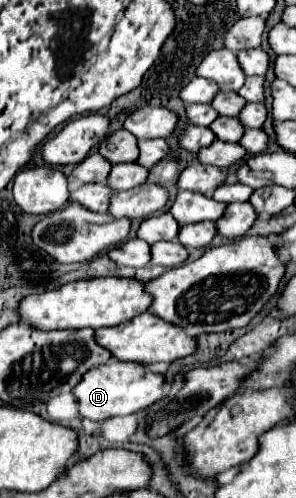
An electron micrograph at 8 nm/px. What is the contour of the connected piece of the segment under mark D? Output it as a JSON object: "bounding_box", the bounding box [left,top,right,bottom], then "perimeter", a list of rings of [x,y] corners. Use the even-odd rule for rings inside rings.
{"bounding_box":[72,358,164,422],"perimeter":[[[112,358],[108,364],[100,368],[92,368],[88,374],[82,376],[82,380],[76,384],[72,390],[76,402],[78,402],[78,416],[88,418],[92,422],[102,422],[114,416],[126,416],[134,414],[138,410],[144,410],[158,402],[164,392],[164,376],[162,374],[152,374],[144,370],[140,364],[132,362],[118,362]]]}

